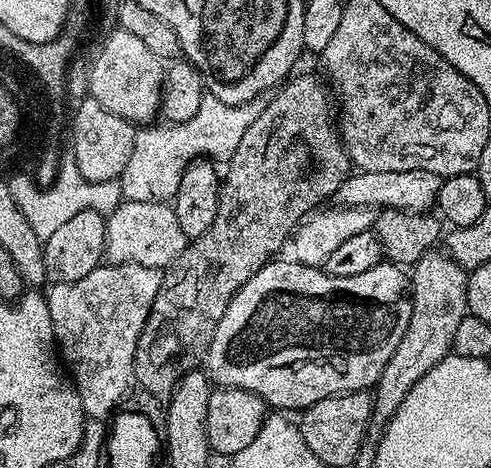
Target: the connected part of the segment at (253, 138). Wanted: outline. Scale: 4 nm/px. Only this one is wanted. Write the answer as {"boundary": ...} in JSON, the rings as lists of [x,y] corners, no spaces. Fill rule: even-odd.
{"boundary":[[[304,74],[301,78],[295,78],[296,77],[293,77],[291,80],[283,83],[282,89],[275,95],[277,98],[274,99],[264,111],[261,109],[259,113],[257,113],[256,119],[250,124],[242,140],[239,141],[236,154],[233,155],[231,161],[227,163],[226,168],[228,168],[228,171],[223,171],[222,174],[218,216],[214,216],[214,224],[210,224],[209,230],[206,231],[202,237],[189,241],[187,248],[164,270],[162,288],[158,288],[158,296],[154,296],[154,304],[150,308],[150,316],[142,328],[142,336],[138,336],[138,348],[136,349],[134,368],[132,369],[134,390],[140,393],[136,398],[136,404],[134,404],[135,409],[145,414],[152,423],[163,423],[164,415],[168,409],[168,401],[172,398],[172,393],[176,385],[179,384],[184,375],[197,369],[197,367],[205,361],[208,349],[210,348],[210,340],[218,328],[218,320],[222,320],[222,312],[226,312],[230,300],[239,292],[242,288],[242,284],[246,284],[246,280],[250,280],[250,276],[254,276],[254,272],[258,272],[267,262],[273,261],[273,259],[279,255],[276,253],[278,253],[283,246],[286,246],[289,239],[293,237],[296,227],[305,221],[317,208],[323,207],[325,205],[323,202],[326,201],[327,198],[331,199],[333,195],[335,195],[338,187],[348,178],[350,173],[348,153],[344,151],[344,143],[340,140],[340,131],[334,125],[333,99],[329,97],[329,95],[329,99],[324,95],[325,83],[323,81],[320,83],[312,74]]]}

